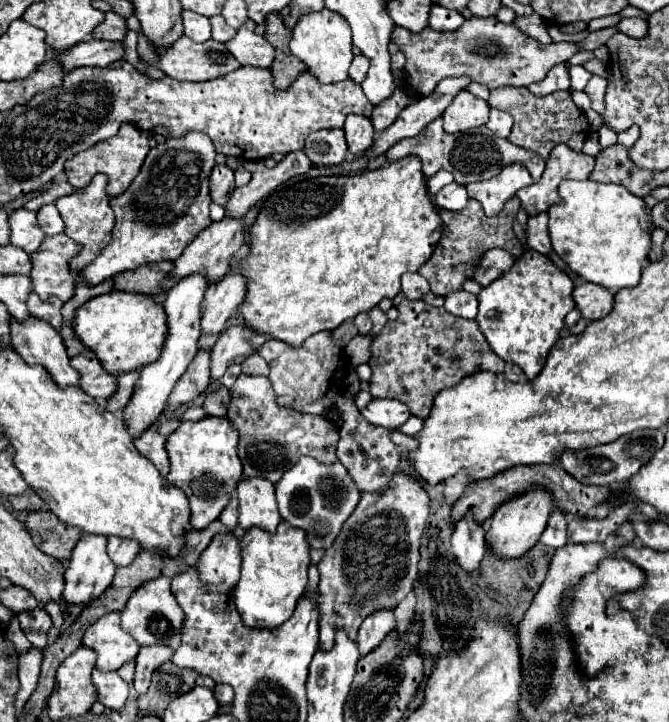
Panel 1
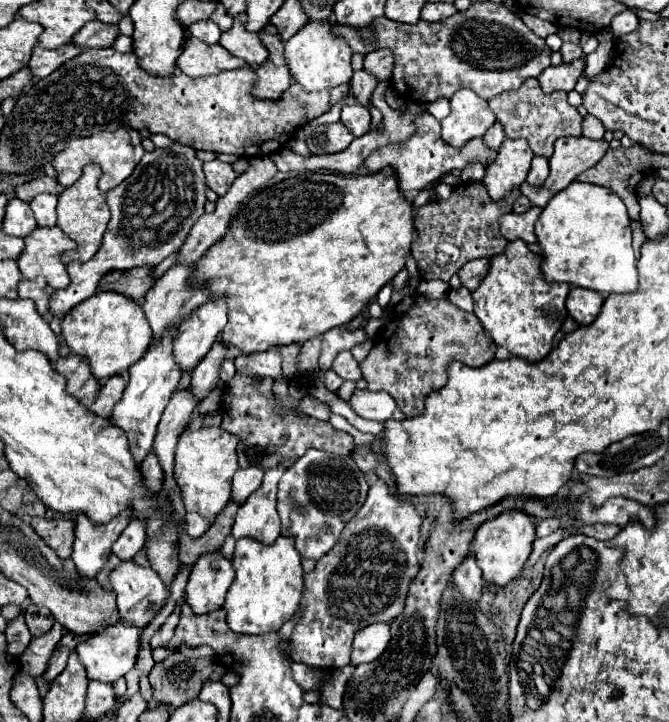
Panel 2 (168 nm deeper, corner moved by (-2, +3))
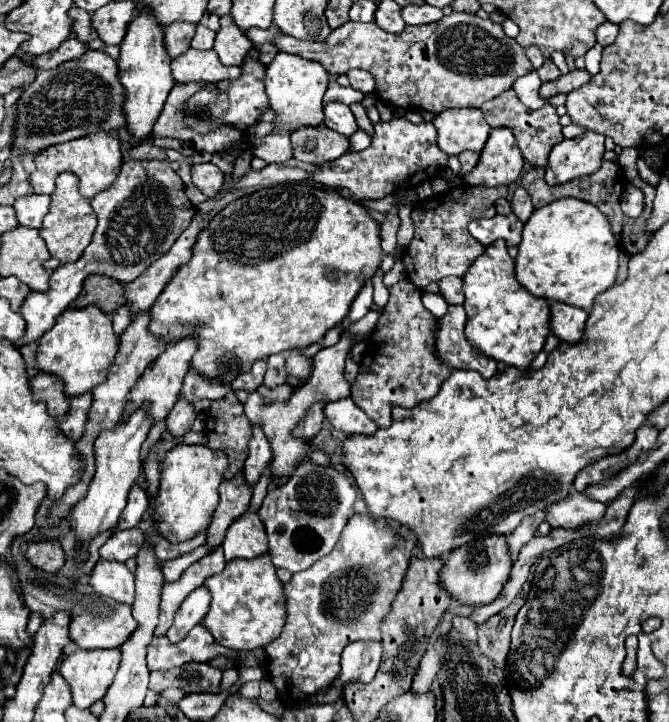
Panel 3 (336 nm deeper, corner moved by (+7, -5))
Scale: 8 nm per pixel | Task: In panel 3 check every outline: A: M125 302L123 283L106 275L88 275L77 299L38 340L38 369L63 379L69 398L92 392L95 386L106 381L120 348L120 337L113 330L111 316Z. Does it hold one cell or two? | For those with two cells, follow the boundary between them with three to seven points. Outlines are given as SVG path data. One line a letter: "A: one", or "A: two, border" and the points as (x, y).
A: two, border (70, 308), (95, 305), (110, 317)

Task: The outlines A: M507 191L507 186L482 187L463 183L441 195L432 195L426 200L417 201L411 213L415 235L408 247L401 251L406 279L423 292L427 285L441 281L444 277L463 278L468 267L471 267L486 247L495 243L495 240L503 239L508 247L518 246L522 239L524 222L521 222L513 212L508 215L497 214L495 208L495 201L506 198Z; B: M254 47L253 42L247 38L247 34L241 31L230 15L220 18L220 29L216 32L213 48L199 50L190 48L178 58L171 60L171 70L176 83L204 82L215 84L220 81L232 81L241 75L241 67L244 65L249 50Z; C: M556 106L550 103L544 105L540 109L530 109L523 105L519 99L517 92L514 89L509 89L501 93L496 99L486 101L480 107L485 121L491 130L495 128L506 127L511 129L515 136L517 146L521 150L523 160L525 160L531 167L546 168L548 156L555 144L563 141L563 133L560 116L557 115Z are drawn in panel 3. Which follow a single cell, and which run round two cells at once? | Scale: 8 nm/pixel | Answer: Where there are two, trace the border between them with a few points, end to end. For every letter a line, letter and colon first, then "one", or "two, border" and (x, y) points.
A: two, border (497, 214), (472, 219), (467, 224), (468, 232), (485, 247)
B: two, border (211, 48), (224, 64), (238, 65), (240, 67)
C: one

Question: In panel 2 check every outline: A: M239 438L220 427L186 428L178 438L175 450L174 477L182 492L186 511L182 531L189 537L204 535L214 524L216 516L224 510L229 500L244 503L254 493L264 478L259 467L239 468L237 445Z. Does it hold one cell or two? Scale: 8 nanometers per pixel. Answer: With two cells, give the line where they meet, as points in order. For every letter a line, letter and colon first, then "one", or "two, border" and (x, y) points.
A: two, border (239, 468), (232, 477), (231, 499)

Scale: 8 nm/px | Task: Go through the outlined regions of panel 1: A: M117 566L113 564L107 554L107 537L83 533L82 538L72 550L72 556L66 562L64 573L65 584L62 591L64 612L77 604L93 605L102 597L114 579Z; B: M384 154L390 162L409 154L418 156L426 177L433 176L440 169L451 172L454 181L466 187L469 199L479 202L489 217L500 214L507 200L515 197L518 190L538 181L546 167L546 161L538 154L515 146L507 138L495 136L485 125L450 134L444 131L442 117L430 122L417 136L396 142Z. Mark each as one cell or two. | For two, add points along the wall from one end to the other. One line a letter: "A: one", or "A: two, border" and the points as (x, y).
A: one
B: two, border (535, 180), (523, 165), (515, 162), (509, 163), (488, 179), (471, 181), (465, 186)

